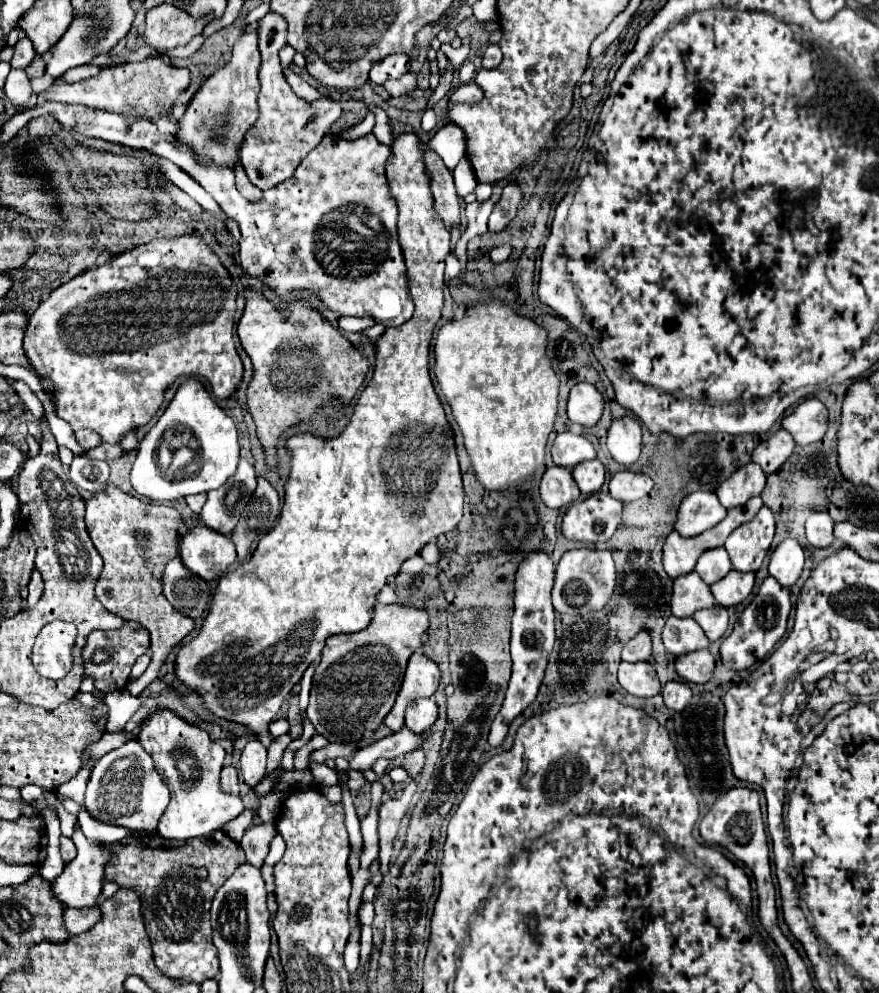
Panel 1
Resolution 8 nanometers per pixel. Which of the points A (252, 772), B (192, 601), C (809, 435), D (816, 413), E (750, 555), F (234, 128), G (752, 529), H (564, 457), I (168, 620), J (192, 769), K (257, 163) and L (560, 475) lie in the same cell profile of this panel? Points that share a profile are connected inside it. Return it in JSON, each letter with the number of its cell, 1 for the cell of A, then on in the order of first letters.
{"A":1,"B":2,"C":3,"D":3,"E":4,"F":5,"G":4,"H":6,"I":7,"J":8,"K":9,"L":10}

